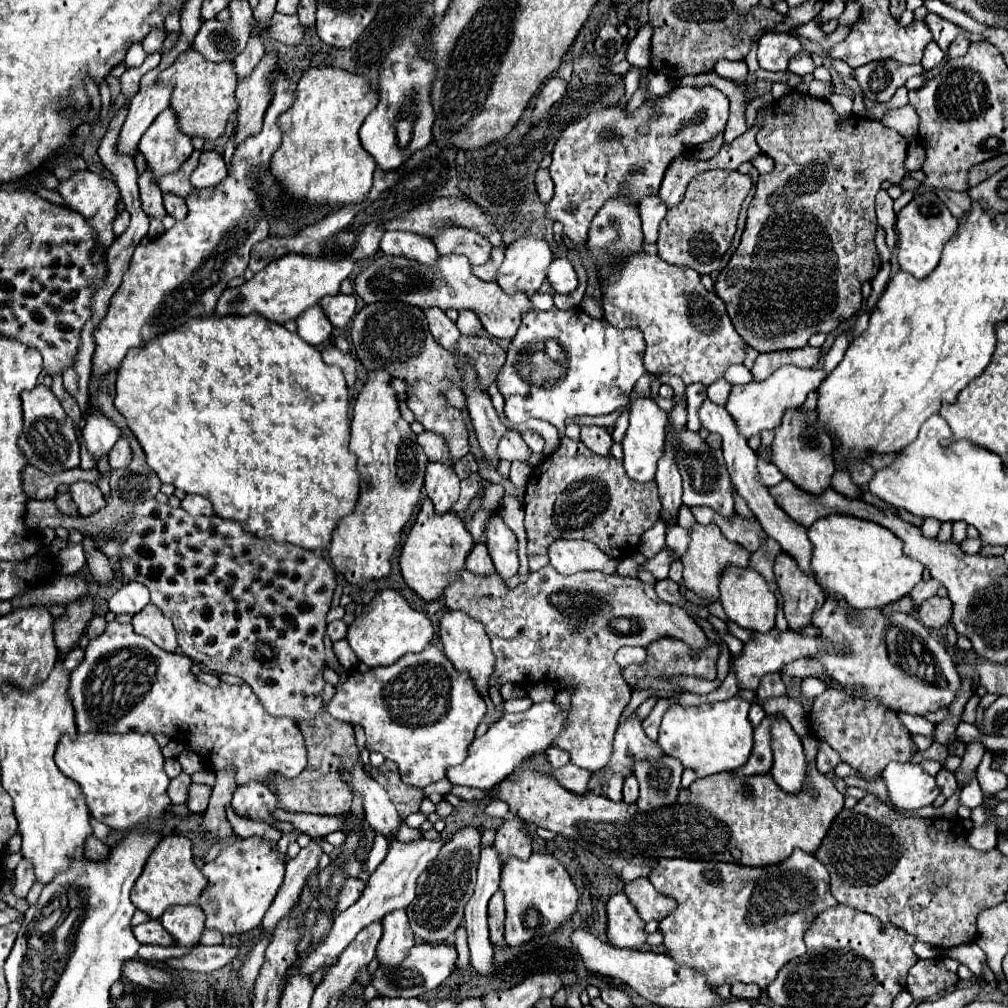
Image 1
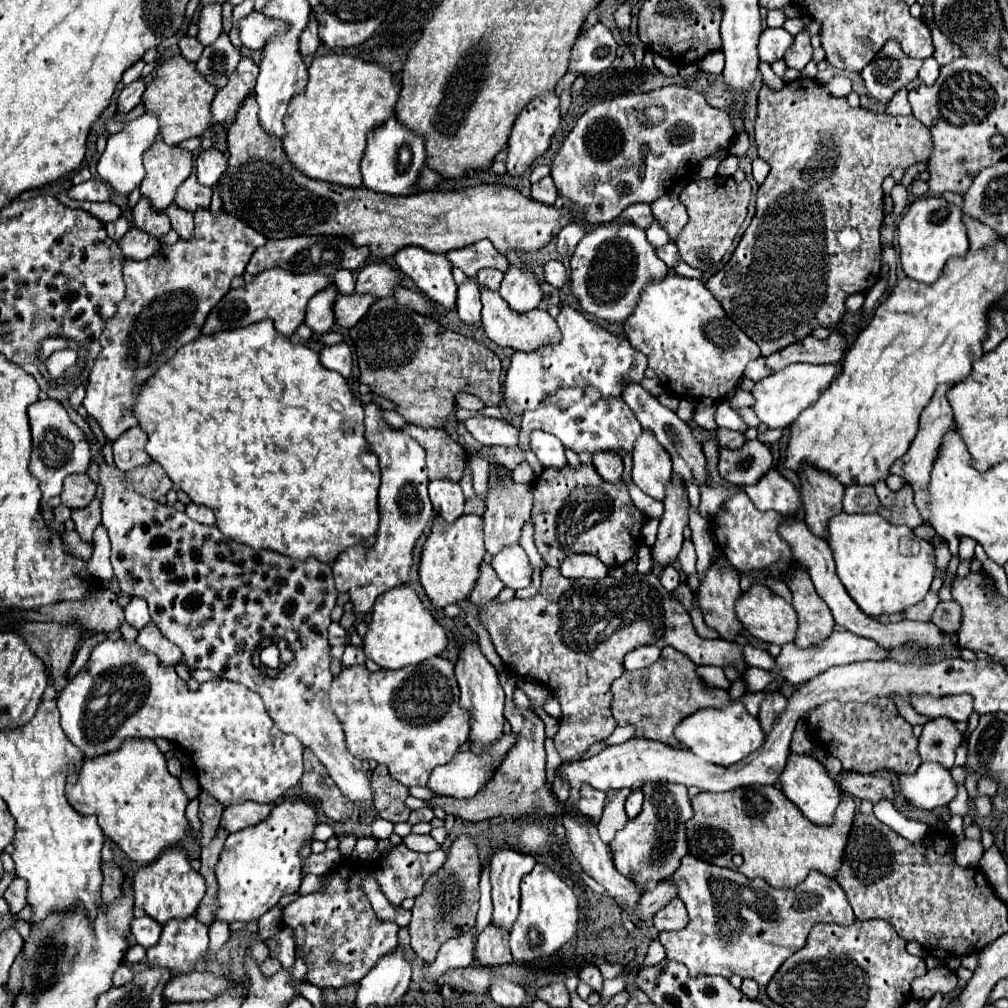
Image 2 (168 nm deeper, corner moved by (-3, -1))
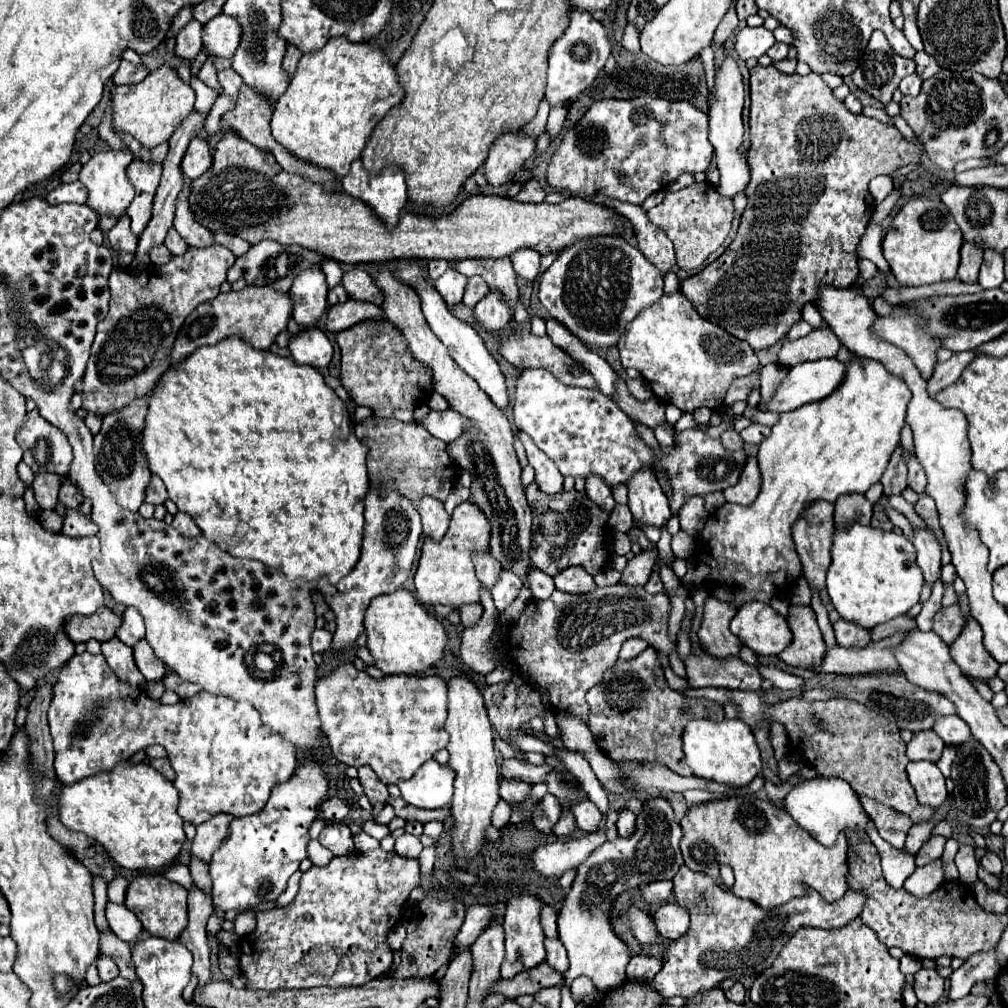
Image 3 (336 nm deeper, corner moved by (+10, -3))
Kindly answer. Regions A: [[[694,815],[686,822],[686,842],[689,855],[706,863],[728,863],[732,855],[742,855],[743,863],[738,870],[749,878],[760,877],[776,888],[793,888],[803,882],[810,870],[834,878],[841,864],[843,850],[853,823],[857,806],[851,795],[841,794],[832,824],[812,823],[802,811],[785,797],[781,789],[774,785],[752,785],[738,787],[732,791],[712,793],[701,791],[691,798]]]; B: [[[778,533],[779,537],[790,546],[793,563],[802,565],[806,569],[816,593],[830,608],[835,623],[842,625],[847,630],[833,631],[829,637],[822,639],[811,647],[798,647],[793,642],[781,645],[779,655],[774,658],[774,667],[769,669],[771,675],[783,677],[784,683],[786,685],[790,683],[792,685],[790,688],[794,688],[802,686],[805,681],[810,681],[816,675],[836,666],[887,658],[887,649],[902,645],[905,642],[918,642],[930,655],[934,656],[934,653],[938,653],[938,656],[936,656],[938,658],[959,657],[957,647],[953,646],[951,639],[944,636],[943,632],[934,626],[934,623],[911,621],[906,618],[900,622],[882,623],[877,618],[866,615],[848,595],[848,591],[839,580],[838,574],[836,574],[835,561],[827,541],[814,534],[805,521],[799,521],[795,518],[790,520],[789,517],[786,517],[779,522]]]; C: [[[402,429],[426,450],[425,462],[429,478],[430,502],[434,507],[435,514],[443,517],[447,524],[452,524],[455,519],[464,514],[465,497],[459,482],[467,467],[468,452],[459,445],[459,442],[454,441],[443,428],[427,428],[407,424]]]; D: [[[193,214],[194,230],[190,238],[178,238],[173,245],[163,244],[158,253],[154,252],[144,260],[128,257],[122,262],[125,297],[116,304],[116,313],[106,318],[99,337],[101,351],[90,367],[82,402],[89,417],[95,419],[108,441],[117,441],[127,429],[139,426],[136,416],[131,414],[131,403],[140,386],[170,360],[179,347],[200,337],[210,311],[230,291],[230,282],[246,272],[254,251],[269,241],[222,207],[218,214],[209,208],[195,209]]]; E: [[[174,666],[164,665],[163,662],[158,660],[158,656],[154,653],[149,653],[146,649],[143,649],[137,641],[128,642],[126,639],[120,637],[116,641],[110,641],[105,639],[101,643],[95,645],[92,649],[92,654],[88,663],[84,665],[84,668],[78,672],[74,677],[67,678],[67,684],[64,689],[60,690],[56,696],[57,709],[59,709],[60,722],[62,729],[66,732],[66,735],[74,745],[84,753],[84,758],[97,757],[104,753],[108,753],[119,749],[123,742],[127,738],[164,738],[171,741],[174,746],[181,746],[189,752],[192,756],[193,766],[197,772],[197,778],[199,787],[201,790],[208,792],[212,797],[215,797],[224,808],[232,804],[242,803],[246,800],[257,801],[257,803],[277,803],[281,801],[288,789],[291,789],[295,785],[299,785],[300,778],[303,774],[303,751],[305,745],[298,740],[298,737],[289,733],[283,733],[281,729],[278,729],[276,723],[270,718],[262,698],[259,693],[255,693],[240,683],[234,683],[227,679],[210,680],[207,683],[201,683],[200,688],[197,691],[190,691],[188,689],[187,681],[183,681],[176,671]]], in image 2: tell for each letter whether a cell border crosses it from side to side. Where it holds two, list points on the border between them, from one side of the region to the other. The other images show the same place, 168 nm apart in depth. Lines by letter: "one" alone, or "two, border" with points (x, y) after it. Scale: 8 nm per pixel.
A: one
B: two, border (847, 630), (871, 639), (886, 649)
C: two, border (429, 480), (434, 477), (446, 477), (458, 482)
D: one
E: one

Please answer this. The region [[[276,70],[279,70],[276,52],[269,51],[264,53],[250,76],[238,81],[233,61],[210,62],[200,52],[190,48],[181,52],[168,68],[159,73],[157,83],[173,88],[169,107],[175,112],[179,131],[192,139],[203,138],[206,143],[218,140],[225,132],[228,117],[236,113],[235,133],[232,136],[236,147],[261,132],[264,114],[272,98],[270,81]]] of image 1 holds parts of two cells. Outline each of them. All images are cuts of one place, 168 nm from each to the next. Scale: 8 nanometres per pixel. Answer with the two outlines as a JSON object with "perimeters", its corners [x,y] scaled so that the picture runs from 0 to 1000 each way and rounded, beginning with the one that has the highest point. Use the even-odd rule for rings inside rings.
{"perimeters":[[[[188,48],[180,52],[167,67],[158,72],[156,82],[172,87],[168,106],[174,111],[178,130],[190,138],[201,137],[204,142],[216,139],[223,131],[226,116],[234,112],[233,89],[236,79],[231,61],[208,62],[198,52]]],[[[267,51],[262,53],[248,75],[236,80],[233,89],[235,119],[230,135],[232,146],[259,131],[262,113],[270,97],[268,80],[274,69],[277,69],[274,52]]]]}

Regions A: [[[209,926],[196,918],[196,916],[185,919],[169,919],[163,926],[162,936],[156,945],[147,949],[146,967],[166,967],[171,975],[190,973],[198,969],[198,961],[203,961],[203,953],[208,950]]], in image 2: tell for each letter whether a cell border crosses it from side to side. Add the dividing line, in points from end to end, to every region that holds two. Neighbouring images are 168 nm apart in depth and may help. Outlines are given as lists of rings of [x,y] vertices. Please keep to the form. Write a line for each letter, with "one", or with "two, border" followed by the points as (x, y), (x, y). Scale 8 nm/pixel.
A: one

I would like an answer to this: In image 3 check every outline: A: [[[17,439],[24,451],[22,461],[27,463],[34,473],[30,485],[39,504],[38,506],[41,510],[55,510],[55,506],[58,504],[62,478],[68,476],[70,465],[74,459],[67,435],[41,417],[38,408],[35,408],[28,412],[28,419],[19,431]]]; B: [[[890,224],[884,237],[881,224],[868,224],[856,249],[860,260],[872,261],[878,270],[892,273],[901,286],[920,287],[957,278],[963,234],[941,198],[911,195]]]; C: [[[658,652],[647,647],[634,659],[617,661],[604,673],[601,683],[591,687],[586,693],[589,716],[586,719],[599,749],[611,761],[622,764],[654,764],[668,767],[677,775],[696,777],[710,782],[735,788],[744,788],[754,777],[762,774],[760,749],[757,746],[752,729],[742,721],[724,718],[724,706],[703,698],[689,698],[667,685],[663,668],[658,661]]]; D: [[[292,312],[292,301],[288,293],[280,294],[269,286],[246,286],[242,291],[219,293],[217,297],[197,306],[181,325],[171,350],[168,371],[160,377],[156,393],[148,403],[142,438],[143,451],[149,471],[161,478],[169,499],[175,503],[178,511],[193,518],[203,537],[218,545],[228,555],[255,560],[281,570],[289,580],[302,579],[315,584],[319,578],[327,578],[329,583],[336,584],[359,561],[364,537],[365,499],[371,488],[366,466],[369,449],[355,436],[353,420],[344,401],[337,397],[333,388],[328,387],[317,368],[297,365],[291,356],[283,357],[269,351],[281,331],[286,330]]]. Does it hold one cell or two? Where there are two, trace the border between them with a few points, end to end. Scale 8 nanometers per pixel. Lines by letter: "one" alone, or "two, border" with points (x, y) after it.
A: two, border (34, 474), (36, 472), (54, 472), (61, 478)
B: two, border (882, 237), (880, 243), (882, 256), (889, 265), (890, 271)
C: two, border (724, 719), (694, 718), (684, 727), (681, 748), (694, 773)
D: two, border (268, 350), (251, 347), (233, 335), (214, 344), (200, 346), (169, 368)

